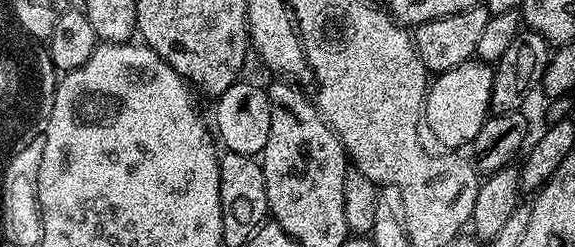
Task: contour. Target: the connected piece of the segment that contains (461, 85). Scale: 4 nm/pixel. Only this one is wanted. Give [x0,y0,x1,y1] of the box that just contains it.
[422,60,494,147]

